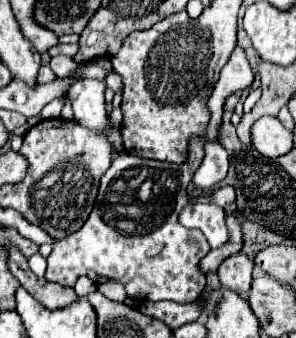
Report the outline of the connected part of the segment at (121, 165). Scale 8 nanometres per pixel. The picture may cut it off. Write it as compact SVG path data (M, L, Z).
M237 44L209 98L211 118L205 138L191 140L189 160L183 164L169 164L139 158L127 152L119 154L101 178L97 202L87 222L75 234L55 240L53 252L47 258L45 278L61 286L73 286L79 276L87 276L95 284L115 280L121 282L127 290L127 296L135 300L145 298L153 302L193 302L205 288L205 274L199 268L199 260L209 252L209 244L201 231L183 228L177 216L181 208L189 204L187 186L203 162L205 142L218 141L225 98L235 90L249 88L253 80L255 74L249 66L245 50Z

